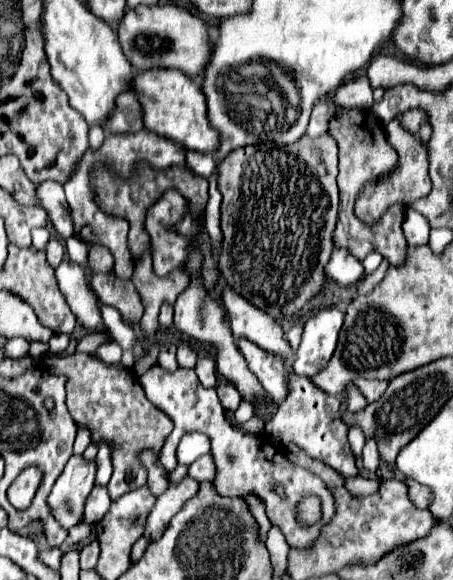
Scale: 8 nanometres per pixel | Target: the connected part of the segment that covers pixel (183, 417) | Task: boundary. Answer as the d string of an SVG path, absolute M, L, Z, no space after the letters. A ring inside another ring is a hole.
M152 366L148 372L140 376L140 384L146 392L146 398L160 408L166 416L172 418L174 430L164 442L164 448L160 450L160 460L162 466L172 472L177 467L178 461L176 450L180 438L186 432L202 432L210 438L212 442L212 456L216 464L216 478L214 478L214 490L220 496L232 496L232 498L246 498L250 494L258 496L264 506L270 522L278 526L288 542L290 548L296 550L308 550L320 536L320 528L300 528L296 524L296 500L300 496L316 494L322 498L322 524L326 522L326 516L334 516L336 512L336 502L328 486L310 470L294 464L294 462L276 462L276 460L286 460L282 456L280 448L274 448L274 444L264 436L264 434L248 434L242 432L240 428L232 426L226 418L226 410L220 404L220 398L214 388L204 388L194 372L194 368L178 368L176 372L168 372L160 366ZM282 482L284 484L284 496L280 498L274 492L274 484Z

